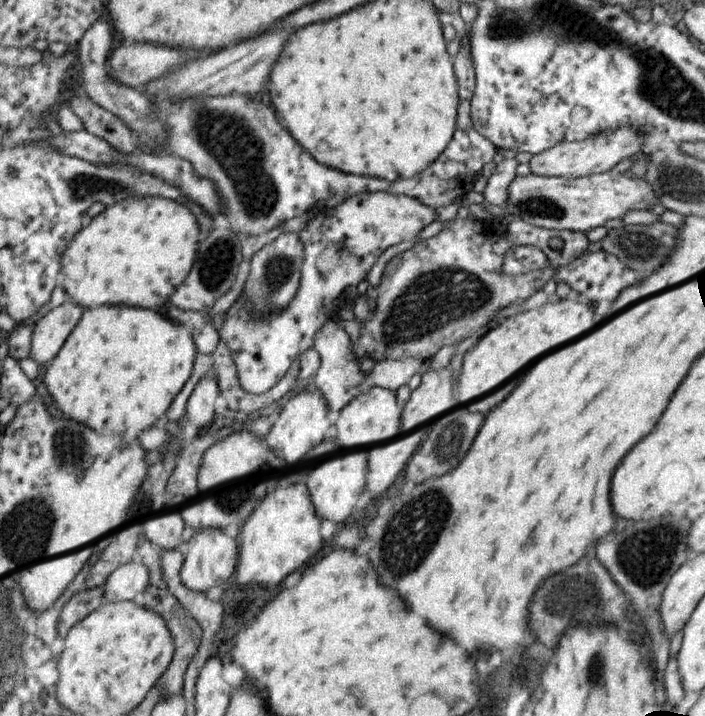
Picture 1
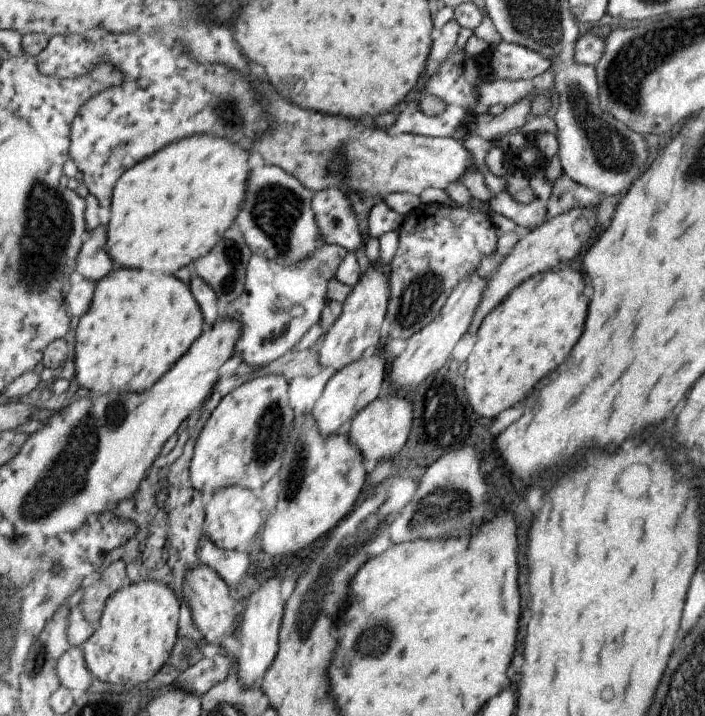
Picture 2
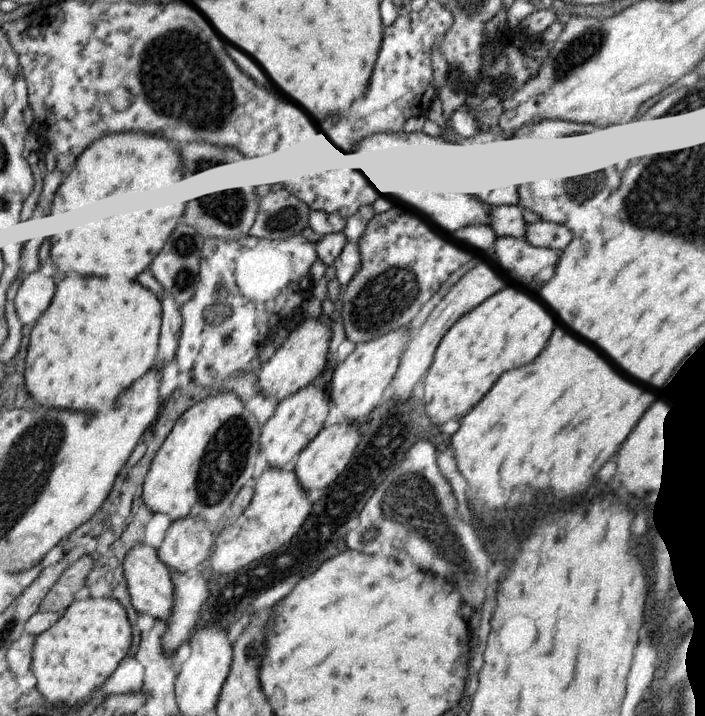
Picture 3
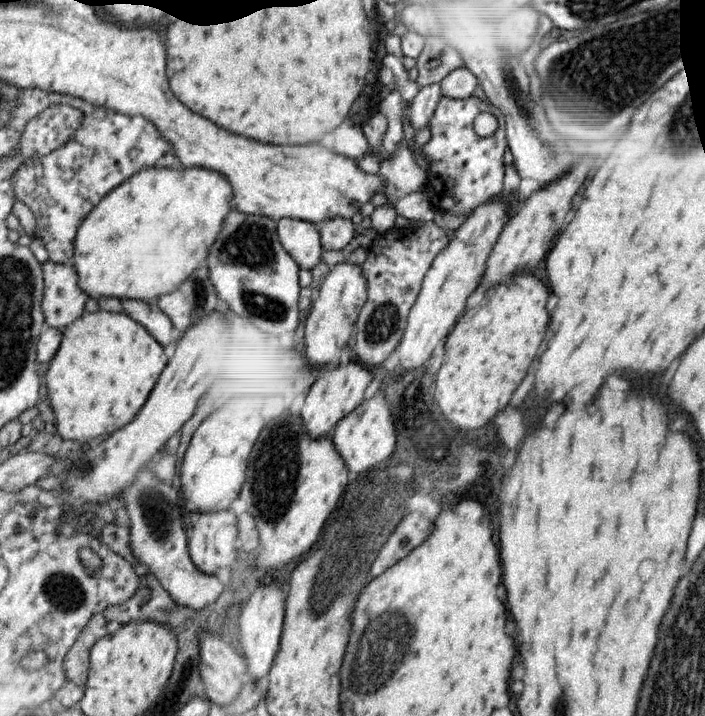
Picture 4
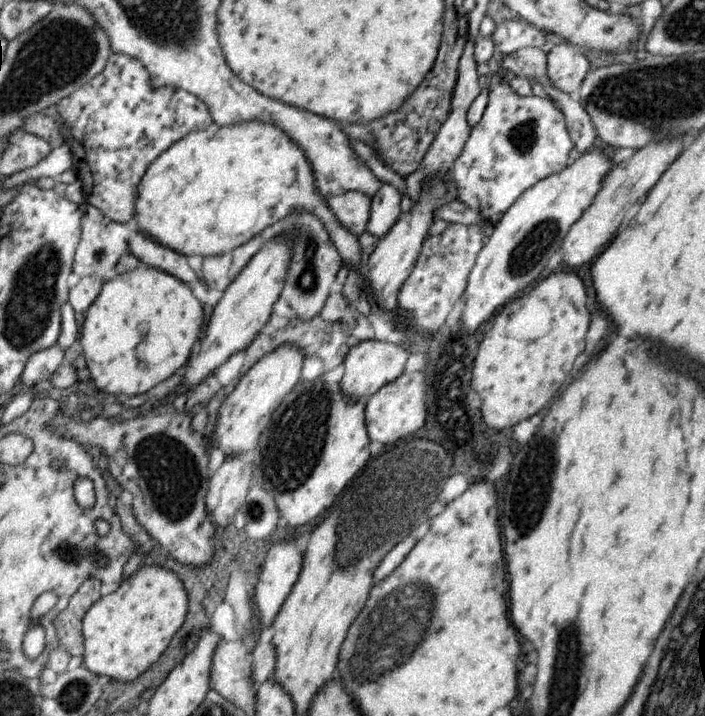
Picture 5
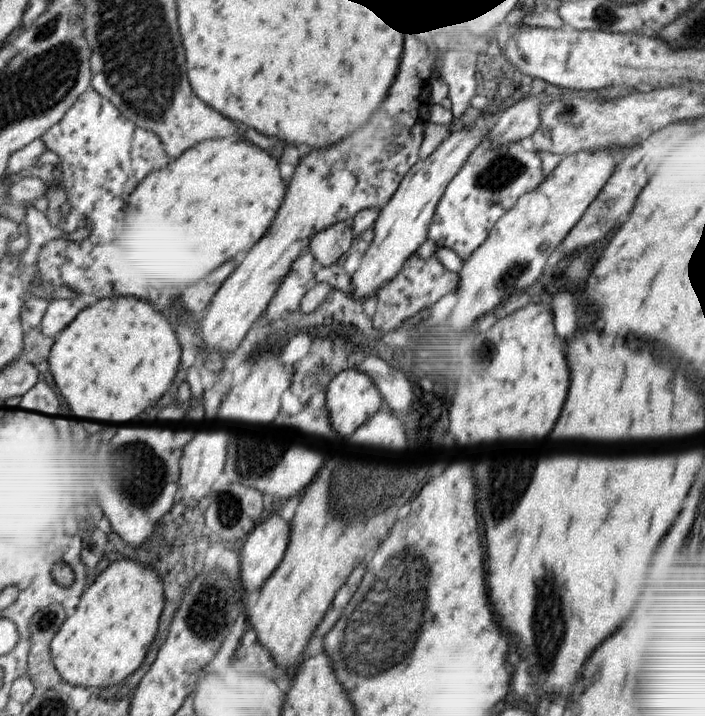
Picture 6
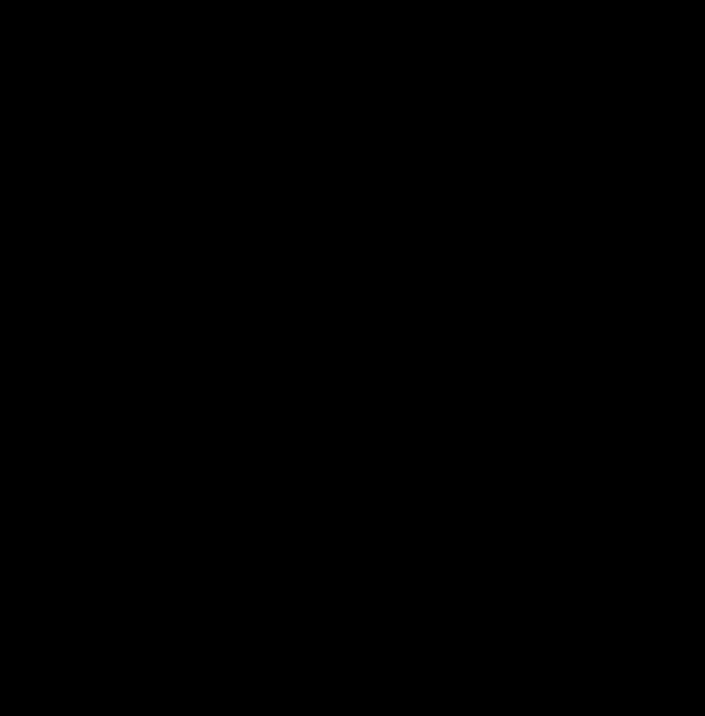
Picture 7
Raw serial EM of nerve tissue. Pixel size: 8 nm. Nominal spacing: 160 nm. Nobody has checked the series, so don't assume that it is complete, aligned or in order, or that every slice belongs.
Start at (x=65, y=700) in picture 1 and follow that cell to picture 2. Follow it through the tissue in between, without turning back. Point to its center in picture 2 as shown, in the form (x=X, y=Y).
(x=141, y=623)

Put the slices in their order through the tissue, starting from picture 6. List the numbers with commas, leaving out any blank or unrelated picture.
6, 5, 4, 2, 3, 1

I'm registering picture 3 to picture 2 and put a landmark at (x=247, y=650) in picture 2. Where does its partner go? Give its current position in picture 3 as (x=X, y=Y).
(x=200, y=651)

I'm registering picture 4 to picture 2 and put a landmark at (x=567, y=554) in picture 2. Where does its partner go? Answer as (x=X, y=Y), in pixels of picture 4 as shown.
(x=552, y=567)

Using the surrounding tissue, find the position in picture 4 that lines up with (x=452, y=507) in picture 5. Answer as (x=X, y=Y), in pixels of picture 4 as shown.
(x=438, y=506)

